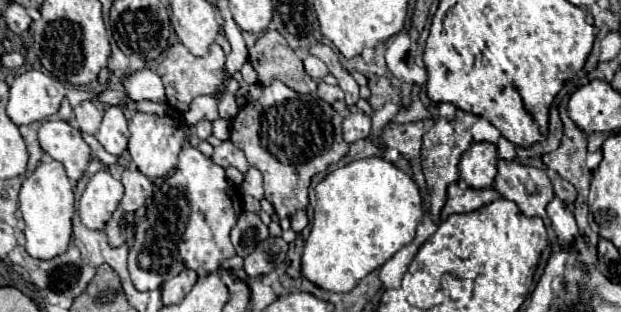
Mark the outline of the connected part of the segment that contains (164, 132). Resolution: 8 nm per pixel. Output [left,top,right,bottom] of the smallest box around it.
[129,112,185,178]

